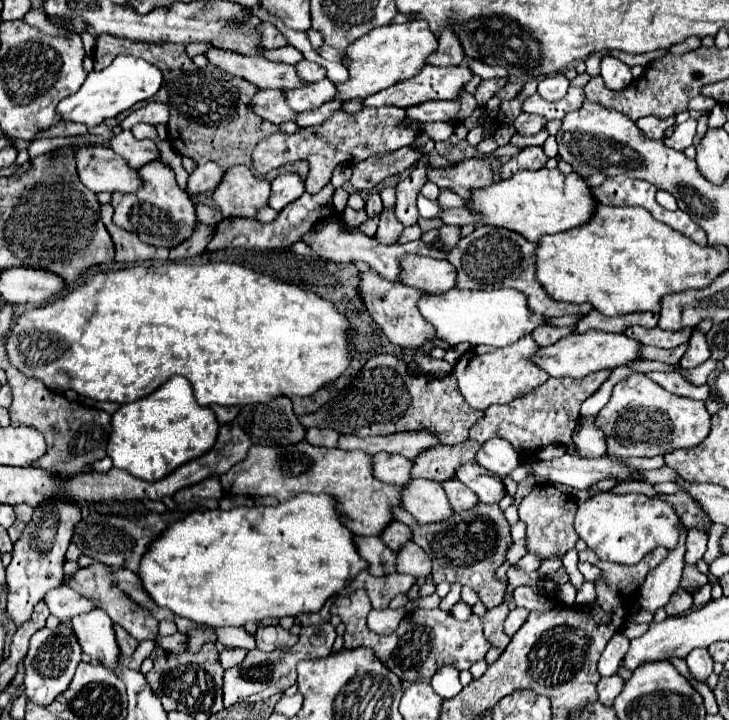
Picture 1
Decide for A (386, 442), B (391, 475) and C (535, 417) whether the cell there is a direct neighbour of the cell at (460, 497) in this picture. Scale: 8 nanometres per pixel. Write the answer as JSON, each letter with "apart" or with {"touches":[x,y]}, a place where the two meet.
{"A":"apart","B":"apart","C":"apart"}

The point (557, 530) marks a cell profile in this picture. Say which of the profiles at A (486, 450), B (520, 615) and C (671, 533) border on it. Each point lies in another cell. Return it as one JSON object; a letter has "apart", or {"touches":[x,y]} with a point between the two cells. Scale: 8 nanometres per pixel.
{"A":"apart","B":"apart","C":{"touches":[573,523]}}

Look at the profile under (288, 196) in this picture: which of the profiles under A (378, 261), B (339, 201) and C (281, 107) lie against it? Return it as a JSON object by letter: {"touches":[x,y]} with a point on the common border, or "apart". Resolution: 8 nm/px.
{"A":"apart","B":"apart","C":"apart"}

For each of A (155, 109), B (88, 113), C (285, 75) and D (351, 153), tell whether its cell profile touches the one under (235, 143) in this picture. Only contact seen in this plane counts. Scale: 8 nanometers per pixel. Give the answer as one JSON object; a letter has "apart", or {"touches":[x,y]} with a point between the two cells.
{"A":{"touches":[146,104]},"B":{"touches":[144,60]},"C":{"touches":[235,74]},"D":{"touches":[256,147]}}

